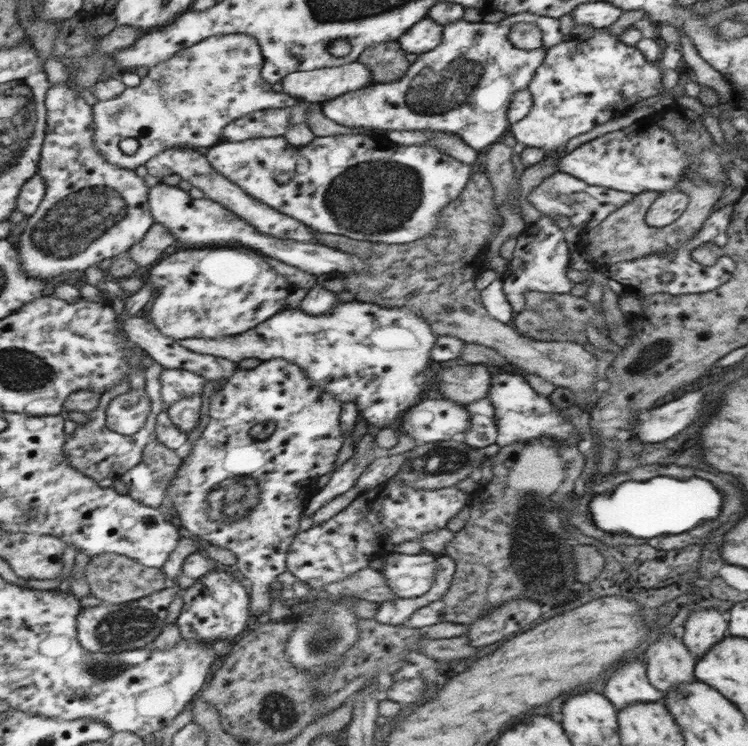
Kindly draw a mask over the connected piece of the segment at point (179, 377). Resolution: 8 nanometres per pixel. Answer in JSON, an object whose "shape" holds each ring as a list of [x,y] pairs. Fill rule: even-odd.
{"shape":[[[166,369],[162,374],[163,397],[168,406],[183,398],[192,398],[204,392],[208,379],[204,375],[186,369]]]}

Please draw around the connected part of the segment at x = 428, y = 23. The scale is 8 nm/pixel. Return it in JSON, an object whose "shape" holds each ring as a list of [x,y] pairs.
{"shape":[[[429,16],[423,18],[418,24],[408,29],[396,43],[406,53],[414,52],[414,54],[420,55],[430,52],[442,42],[443,24],[442,26],[440,24]]]}

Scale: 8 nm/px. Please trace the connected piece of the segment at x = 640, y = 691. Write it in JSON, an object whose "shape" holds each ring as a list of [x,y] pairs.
{"shape":[[[640,660],[622,664],[620,670],[614,670],[606,682],[604,694],[608,694],[608,698],[620,706],[620,710],[638,702],[656,702],[662,696],[660,690],[648,682],[646,666]]]}

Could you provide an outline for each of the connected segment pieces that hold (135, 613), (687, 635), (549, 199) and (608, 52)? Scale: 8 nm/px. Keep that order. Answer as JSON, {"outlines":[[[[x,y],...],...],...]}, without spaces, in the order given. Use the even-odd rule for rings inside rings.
{"outlines":[[[[173,585],[167,589],[124,604],[106,603],[83,608],[79,616],[79,638],[84,647],[94,652],[124,652],[149,646],[164,632],[172,602],[186,592],[186,586]]],[[[716,610],[694,612],[684,630],[684,644],[696,656],[704,656],[714,644],[728,636],[728,624]]],[[[557,171],[544,182],[539,184],[527,197],[528,201],[542,212],[543,216],[550,214],[562,214],[568,216],[573,226],[579,226],[582,230],[592,230],[598,226],[612,212],[622,208],[626,202],[630,202],[635,194],[622,192],[613,188],[604,188],[588,184],[570,174]]],[[[594,29],[594,35],[588,39],[572,39],[568,42],[561,42],[553,48],[548,49],[546,60],[539,66],[534,79],[528,90],[532,93],[532,108],[530,112],[518,122],[511,124],[510,130],[514,134],[517,142],[522,142],[527,146],[533,145],[554,154],[558,153],[558,144],[568,144],[576,134],[586,134],[594,126],[604,124],[612,120],[614,108],[618,104],[620,112],[626,112],[628,108],[633,108],[638,100],[656,96],[658,90],[662,88],[662,72],[664,70],[674,70],[677,63],[683,58],[681,42],[664,42],[662,57],[657,61],[648,61],[643,51],[635,46],[626,46],[618,40],[616,34],[612,34],[610,29]]]]}

